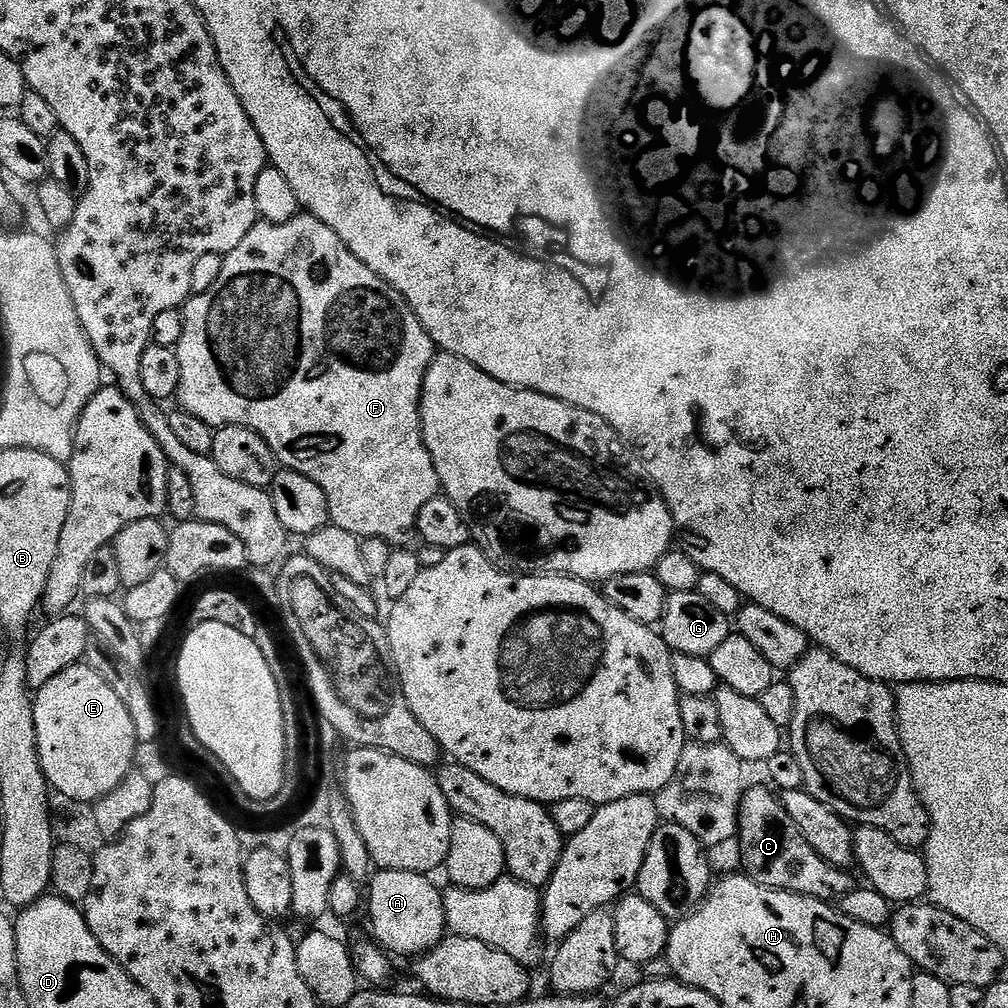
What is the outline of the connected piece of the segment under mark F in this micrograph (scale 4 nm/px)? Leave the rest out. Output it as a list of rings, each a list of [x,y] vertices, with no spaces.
[[[297,215],[296,219],[281,224],[258,222],[234,246],[232,252],[223,257],[218,280],[205,293],[189,299],[182,309],[184,329],[182,342],[176,349],[178,362],[182,366],[182,378],[178,393],[179,407],[185,412],[202,418],[211,428],[225,428],[228,424],[252,428],[270,446],[281,469],[297,472],[314,482],[326,494],[328,519],[333,525],[361,538],[378,538],[393,546],[400,546],[416,527],[416,519],[433,496],[441,491],[440,479],[434,470],[428,448],[424,445],[424,433],[420,430],[420,395],[424,379],[433,360],[438,355],[436,343],[426,334],[422,322],[404,303],[404,297],[395,292],[370,266],[361,262],[354,253],[315,216]]]

